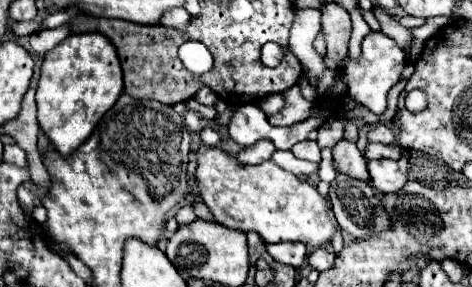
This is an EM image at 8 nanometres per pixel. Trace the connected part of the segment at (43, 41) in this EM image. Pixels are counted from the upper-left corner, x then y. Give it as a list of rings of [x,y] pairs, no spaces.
[[[59,26],[59,28],[53,28],[53,30],[43,30],[43,32],[37,32],[37,34],[31,34],[29,36],[29,44],[31,48],[37,52],[37,54],[45,54],[47,50],[55,48],[65,36],[69,36],[73,30],[71,26]]]

